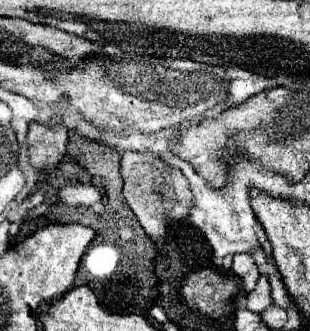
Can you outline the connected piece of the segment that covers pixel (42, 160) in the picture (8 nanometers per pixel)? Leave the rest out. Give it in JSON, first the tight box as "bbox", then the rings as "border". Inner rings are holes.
{"bbox":[27,120,67,170],"border":[[[33,120],[29,124],[27,138],[29,138],[29,158],[33,166],[47,170],[51,166],[57,166],[63,160],[65,146],[67,146],[65,124],[47,126]]]}

